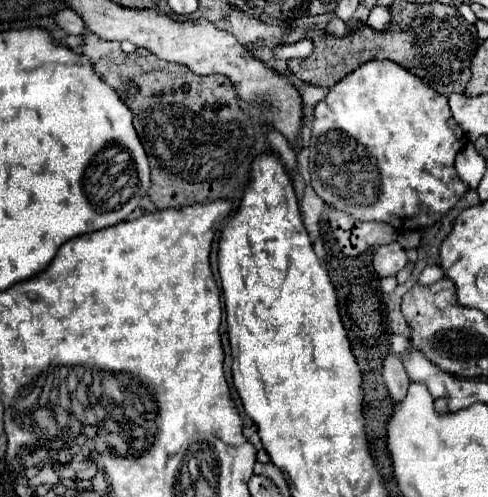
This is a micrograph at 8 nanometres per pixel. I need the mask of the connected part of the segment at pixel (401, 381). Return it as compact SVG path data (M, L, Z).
M389 352L387 358L385 358L383 378L385 378L385 384L387 384L387 390L389 390L391 398L397 400L397 402L401 402L403 396L407 394L407 388L409 388L411 380L409 380L409 376L407 376L401 360L393 352Z

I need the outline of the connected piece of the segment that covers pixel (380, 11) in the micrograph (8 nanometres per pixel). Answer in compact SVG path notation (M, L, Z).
M377 5L371 10L367 24L369 24L369 26L373 26L373 30L383 32L383 30L387 30L387 28L389 28L391 19L392 17L389 7Z

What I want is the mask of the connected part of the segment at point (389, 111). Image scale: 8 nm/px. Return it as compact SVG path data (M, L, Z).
M371 60L337 82L315 106L309 144L311 186L323 202L355 216L359 222L387 222L397 230L427 228L439 222L469 190L455 170L455 156L465 144L467 136L453 120L443 94L399 64Z

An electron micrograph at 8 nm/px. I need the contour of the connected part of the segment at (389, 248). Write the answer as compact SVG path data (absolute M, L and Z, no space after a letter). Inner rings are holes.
M399 242L379 246L373 254L373 268L379 276L393 276L407 264L407 254Z

